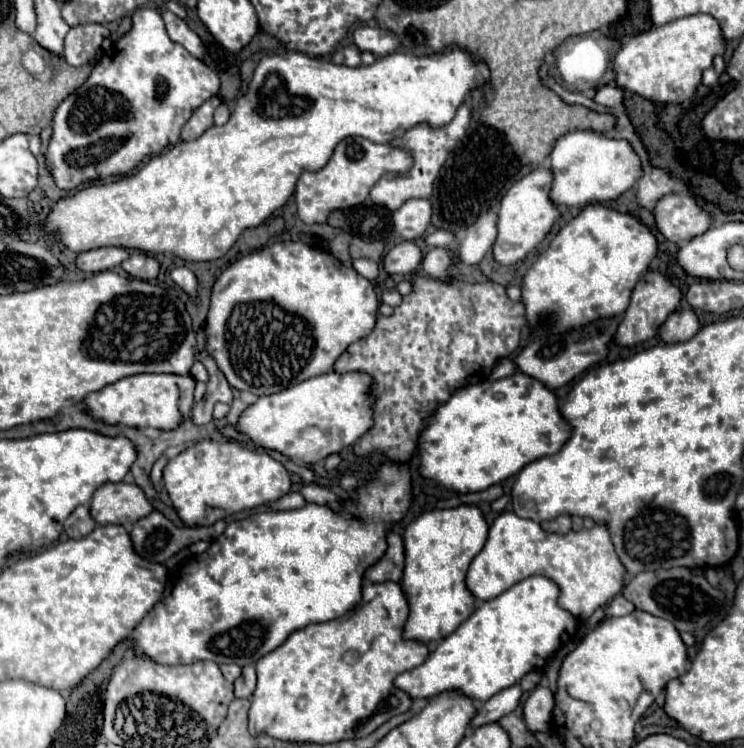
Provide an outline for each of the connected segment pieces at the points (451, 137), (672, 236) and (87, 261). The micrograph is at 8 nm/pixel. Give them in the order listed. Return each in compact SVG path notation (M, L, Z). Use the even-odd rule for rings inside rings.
M463 104L457 110L457 116L453 118L453 122L449 122L447 126L429 128L429 126L421 124L421 126L415 126L415 130L407 130L403 136L395 138L391 142L391 146L407 150L411 154L411 158L413 158L413 166L405 174L383 174L379 178L379 182L373 186L373 190L371 190L371 200L375 204L385 206L387 210L393 212L393 210L401 208L411 198L429 198L431 192L433 192L433 184L435 184L435 180L439 176L439 170L445 164L447 156L450 156L452 151L465 140L469 120L471 120L469 108L467 108L467 104Z
M667 194L655 206L655 220L659 230L671 242L687 242L711 228L711 214L701 208L695 198L687 194Z
M117 246L93 248L93 250L85 250L85 252L81 252L77 256L77 266L83 272L97 274L97 272L111 270L111 268L119 266L127 256L129 256L129 250L127 248L117 248Z

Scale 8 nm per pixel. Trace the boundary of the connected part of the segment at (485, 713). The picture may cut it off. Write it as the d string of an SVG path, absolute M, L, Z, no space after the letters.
M515 684L515 686L509 686L505 690L501 690L499 694L495 694L493 698L489 698L477 712L477 716L473 718L471 722L471 728L477 728L477 726L483 726L483 724L489 724L489 722L497 722L501 720L505 714L511 714L517 706L519 706L519 700L521 700L521 686Z

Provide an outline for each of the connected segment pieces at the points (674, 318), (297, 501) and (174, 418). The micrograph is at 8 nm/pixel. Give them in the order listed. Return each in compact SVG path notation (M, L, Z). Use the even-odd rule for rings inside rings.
M681 308L665 320L659 334L661 334L663 342L673 344L673 342L685 342L685 340L693 338L693 334L697 334L697 330L699 330L699 318L693 312L693 308Z
M289 492L275 502L269 502L267 506L271 510L295 510L295 508L301 508L303 504L305 504L305 498L299 492Z
M135 374L121 378L105 386L103 390L91 392L85 398L87 412L99 420L107 420L107 424L125 424L135 428L159 428L159 430L173 430L185 418L191 416L193 408L193 390L195 378L185 374Z

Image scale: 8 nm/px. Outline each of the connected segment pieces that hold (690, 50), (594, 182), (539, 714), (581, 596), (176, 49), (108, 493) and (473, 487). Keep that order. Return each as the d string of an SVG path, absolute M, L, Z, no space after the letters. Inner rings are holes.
M695 14L695 16L687 16L687 18L679 18L673 20L669 24L651 28L647 32L641 32L637 36L633 36L631 40L627 40L621 50L615 56L615 72L617 72L617 84L625 90L631 90L643 98L649 98L657 104L673 104L673 102L685 102L693 96L695 88L701 82L701 74L703 70L707 70L713 62L715 56L725 54L727 42L723 36L723 30L719 26L719 22L709 16L709 14Z
M577 130L557 140L551 152L551 170L555 176L551 200L557 206L585 206L615 200L633 188L633 184L641 178L641 158L627 140L609 138L595 130Z
M537 686L525 702L525 722L527 722L527 726L531 730L537 730L537 732L547 730L551 720L553 720L553 706L555 706L553 692L545 686Z
M503 512L491 524L483 550L469 566L467 588L475 598L489 600L533 574L547 574L555 580L561 588L559 606L579 620L587 620L597 608L607 606L613 596L623 590L627 570L617 558L607 524L595 524L579 532L571 530L569 534L547 534L537 522L519 518L515 512Z
M139 8L133 14L133 28L113 44L111 56L101 58L87 82L67 96L53 116L53 136L45 152L45 166L57 188L75 190L85 182L123 176L137 168L149 154L161 154L163 148L181 140L181 128L193 110L215 96L219 76L201 60L193 58L181 44L175 44L165 30L163 18L155 8Z
M105 482L105 486L99 486L91 500L91 516L99 524L121 524L125 528L131 528L139 518L145 518L153 512L151 502L147 500L141 486L133 486L133 482Z
M515 372L513 376L501 378L497 382L471 384L457 390L447 404L443 404L437 414L429 420L429 426L419 436L419 454L421 454L421 474L429 480L435 480L441 486L447 486L455 492L479 492L487 490L493 484L507 480L517 474L529 462L555 454L569 440L569 422L561 418L559 400L555 392L547 386L541 386L537 378Z

